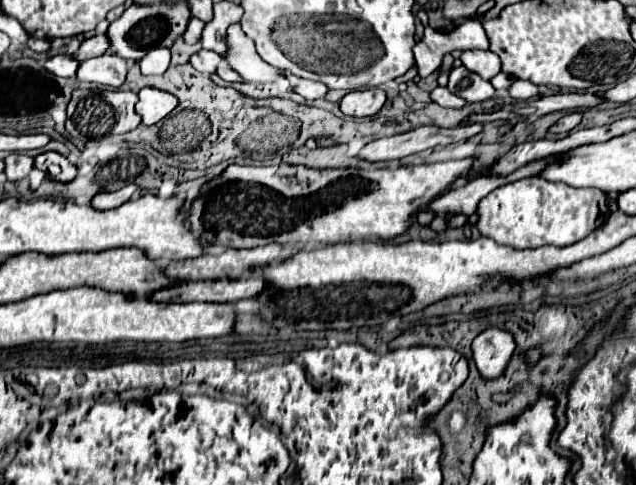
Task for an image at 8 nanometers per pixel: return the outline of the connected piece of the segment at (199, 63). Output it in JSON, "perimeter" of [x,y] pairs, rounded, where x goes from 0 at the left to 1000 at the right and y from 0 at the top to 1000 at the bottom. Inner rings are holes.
{"perimeter":[[[316,101],[307,113],[300,113],[300,122],[297,122],[297,130],[310,146],[319,146],[322,155],[335,155],[338,142],[341,142],[341,134],[344,134],[344,126],[347,126],[347,118],[338,105],[322,105],[322,101]]]}

